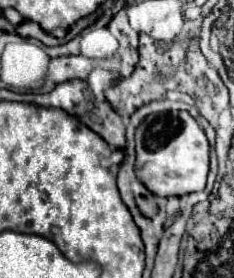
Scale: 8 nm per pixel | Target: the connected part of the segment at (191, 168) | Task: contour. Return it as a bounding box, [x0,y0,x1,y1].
[135,111,209,197]

